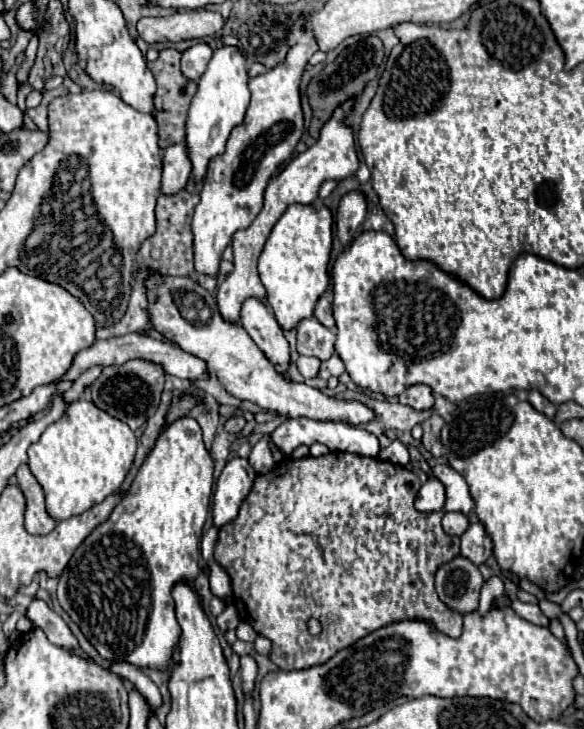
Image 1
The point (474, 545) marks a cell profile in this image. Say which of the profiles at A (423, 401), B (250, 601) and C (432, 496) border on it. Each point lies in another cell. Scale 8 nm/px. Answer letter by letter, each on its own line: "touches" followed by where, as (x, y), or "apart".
A: apart
B: touches (459, 545)
C: apart

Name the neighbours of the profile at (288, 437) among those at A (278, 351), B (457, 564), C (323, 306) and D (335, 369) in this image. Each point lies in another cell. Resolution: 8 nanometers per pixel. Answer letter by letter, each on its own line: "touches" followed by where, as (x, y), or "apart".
A: apart
B: apart
C: apart
D: apart

